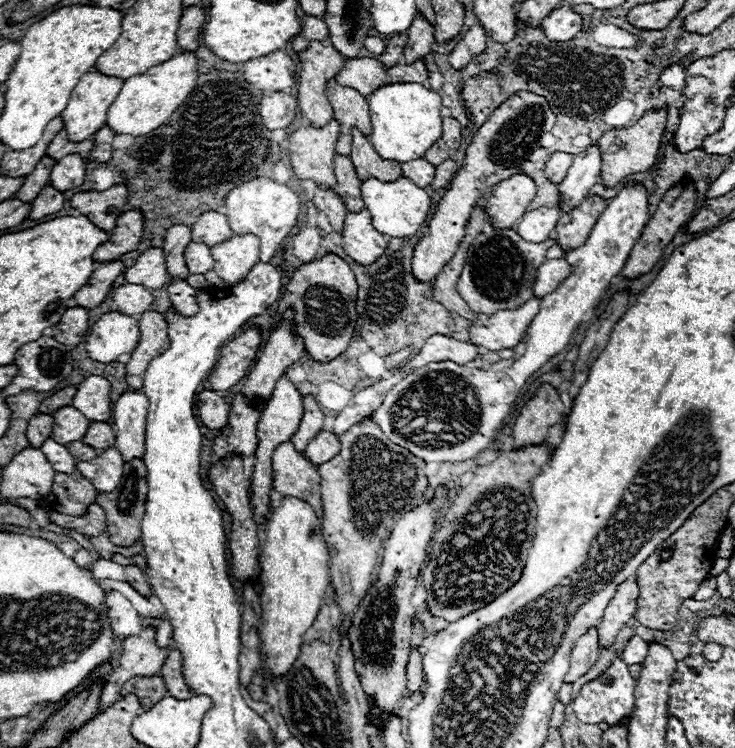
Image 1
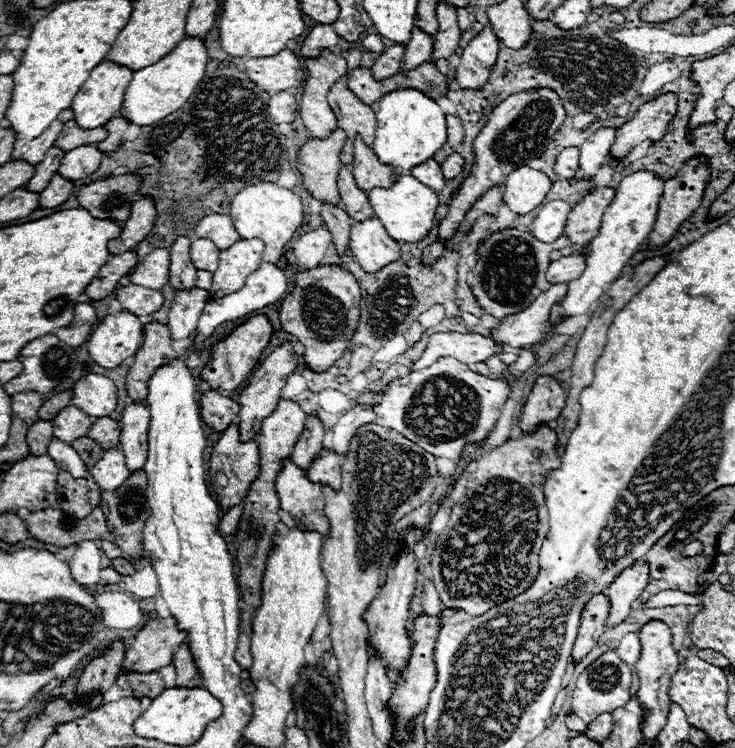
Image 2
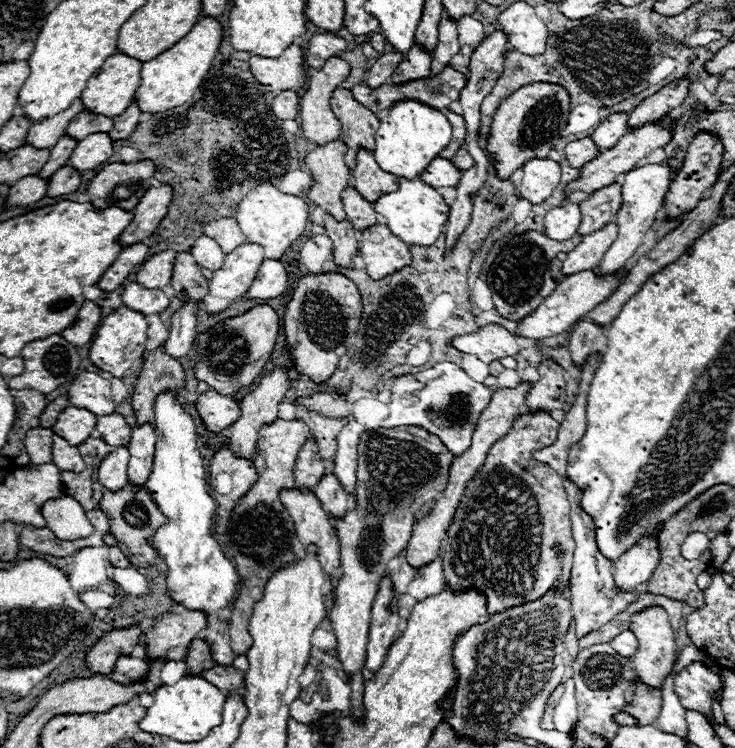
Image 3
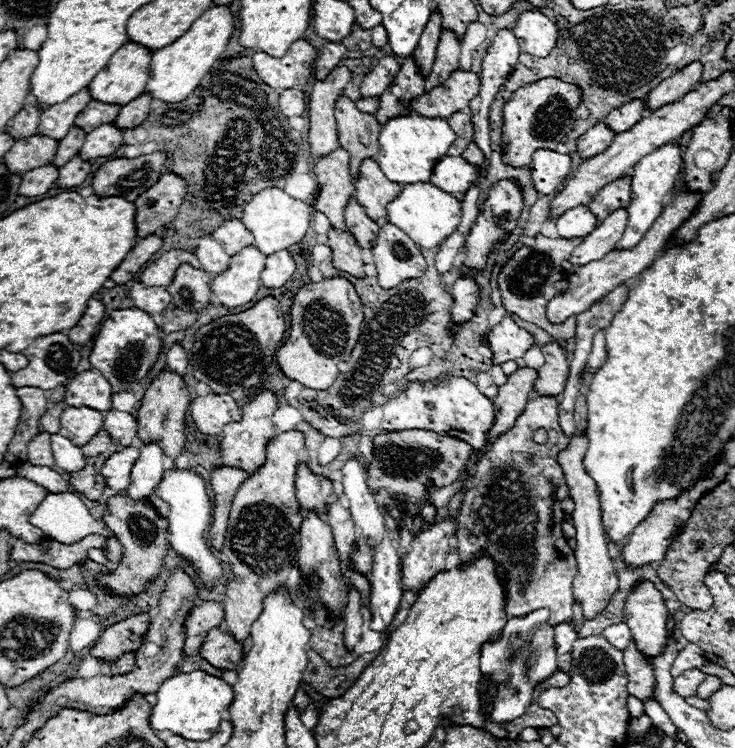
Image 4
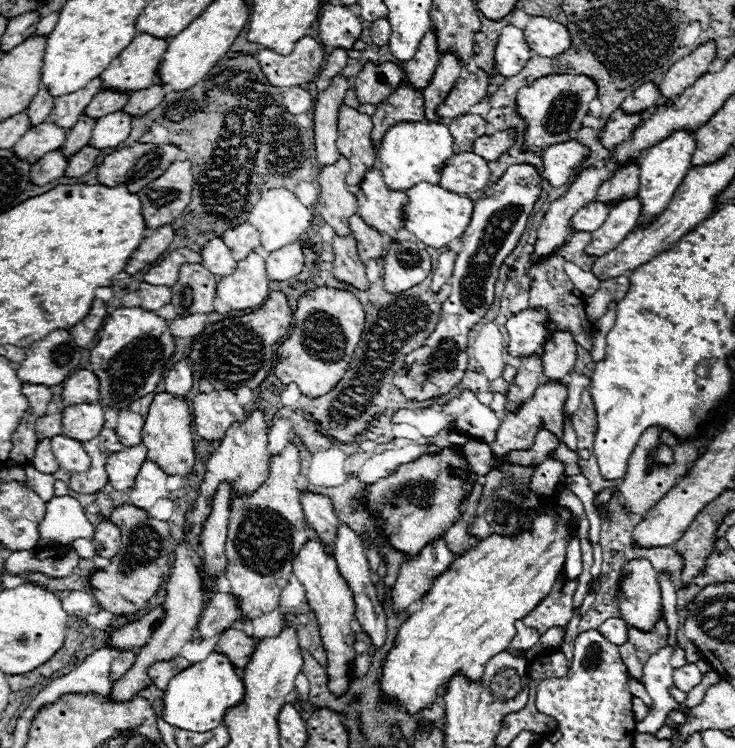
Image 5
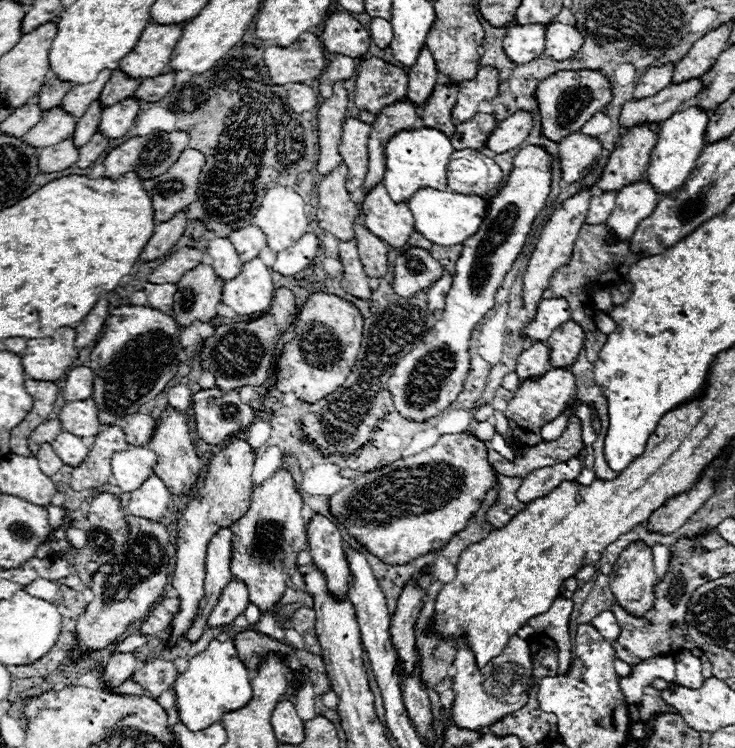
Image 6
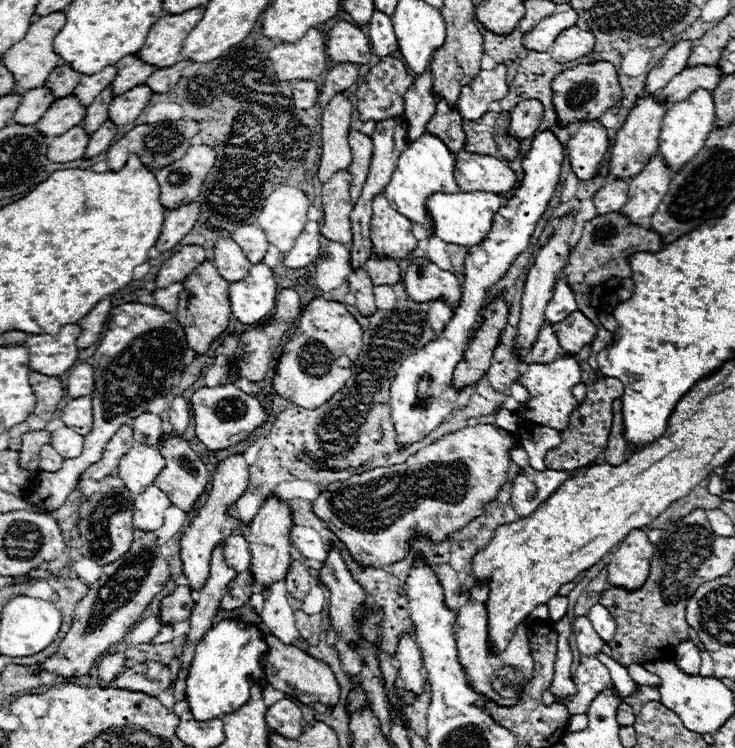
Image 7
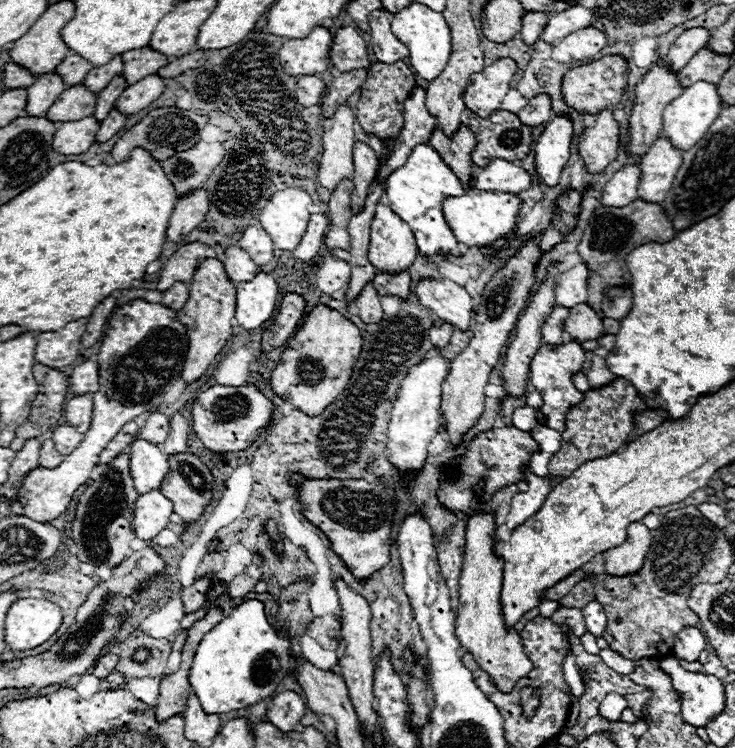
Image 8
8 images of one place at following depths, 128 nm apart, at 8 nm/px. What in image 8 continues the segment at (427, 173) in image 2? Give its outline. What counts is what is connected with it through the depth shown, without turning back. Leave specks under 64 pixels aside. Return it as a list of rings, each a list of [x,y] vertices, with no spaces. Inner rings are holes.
[[[492,158],[486,166],[472,168],[472,188],[486,192],[520,192],[532,186],[532,176],[518,164]]]

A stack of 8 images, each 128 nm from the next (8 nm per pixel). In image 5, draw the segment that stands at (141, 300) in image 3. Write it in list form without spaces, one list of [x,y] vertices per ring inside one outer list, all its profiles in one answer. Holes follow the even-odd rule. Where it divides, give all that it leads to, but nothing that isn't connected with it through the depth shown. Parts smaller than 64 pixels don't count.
[[[146,282],[140,284],[138,294],[142,298],[142,304],[140,306],[144,310],[152,310],[152,312],[156,312],[162,306],[170,304],[170,298],[172,298],[170,288],[166,288],[166,286],[152,286],[152,284],[146,284]]]

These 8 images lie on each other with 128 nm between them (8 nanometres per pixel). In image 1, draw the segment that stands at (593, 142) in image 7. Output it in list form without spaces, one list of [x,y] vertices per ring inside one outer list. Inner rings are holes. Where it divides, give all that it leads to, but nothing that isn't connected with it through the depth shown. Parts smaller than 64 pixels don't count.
[[[514,174],[490,192],[484,204],[484,212],[492,220],[494,228],[512,228],[534,200],[534,194],[534,180],[524,174]]]

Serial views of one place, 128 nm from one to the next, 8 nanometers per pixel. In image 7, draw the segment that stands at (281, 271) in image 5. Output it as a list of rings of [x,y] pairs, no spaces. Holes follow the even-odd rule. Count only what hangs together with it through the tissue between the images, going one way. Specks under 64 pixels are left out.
[[[308,222],[300,238],[296,240],[296,246],[284,254],[284,266],[286,268],[304,268],[308,266],[320,252],[320,224],[318,222]]]

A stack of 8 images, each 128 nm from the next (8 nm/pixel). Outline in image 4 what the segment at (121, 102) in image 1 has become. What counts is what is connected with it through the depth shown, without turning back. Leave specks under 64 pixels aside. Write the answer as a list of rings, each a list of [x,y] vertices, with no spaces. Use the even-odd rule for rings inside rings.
[[[228,6],[208,8],[208,12],[202,14],[184,36],[180,36],[170,46],[164,46],[152,54],[148,94],[152,94],[154,100],[162,100],[162,102],[186,100],[198,88],[206,72],[218,60],[218,56],[226,50],[232,32],[234,32],[234,16],[230,8]]]

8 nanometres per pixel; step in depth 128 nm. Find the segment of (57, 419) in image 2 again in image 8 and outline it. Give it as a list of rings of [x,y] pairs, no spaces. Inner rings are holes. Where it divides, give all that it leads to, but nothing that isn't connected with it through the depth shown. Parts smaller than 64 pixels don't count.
[[[92,394],[74,396],[64,408],[64,416],[70,426],[74,426],[80,432],[86,432],[90,428],[92,418]]]

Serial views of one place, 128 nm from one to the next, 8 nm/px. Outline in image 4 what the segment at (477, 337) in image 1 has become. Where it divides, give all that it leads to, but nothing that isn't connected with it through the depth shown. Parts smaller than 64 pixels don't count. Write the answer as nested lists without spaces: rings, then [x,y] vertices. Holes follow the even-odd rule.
[[[674,192],[672,194],[672,202],[668,208],[664,208],[664,212],[660,214],[660,218],[654,222],[654,226],[648,230],[648,234],[642,238],[642,242],[632,248],[632,250],[612,250],[608,256],[604,256],[602,260],[596,260],[596,262],[588,262],[586,266],[578,266],[576,272],[570,276],[570,282],[568,282],[568,290],[564,294],[558,294],[556,298],[552,298],[552,302],[548,302],[546,306],[546,318],[552,322],[552,324],[562,324],[566,322],[570,316],[578,316],[582,314],[584,310],[590,310],[590,306],[594,302],[598,302],[604,294],[612,292],[616,286],[624,284],[626,280],[638,276],[644,268],[648,268],[656,258],[658,254],[662,252],[662,248],[666,246],[668,238],[672,236],[672,232],[676,228],[680,228],[680,224],[684,220],[688,220],[688,216],[696,210],[696,206],[700,204],[702,200],[702,194],[690,194],[690,192]]]

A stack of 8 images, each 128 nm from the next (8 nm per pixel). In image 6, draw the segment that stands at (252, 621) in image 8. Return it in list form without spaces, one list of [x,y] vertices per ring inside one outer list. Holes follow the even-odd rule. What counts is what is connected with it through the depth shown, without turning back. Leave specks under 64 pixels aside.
[[[212,640],[202,654],[190,658],[188,670],[176,678],[172,688],[176,694],[178,718],[188,730],[194,732],[220,722],[222,714],[246,706],[248,700],[252,698],[248,670],[240,662],[232,640],[230,642]]]

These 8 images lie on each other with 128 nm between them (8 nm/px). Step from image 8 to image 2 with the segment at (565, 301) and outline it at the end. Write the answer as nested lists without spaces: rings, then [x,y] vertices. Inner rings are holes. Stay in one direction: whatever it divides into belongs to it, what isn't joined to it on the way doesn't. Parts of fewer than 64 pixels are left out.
[[[436,332],[430,336],[428,346],[422,357],[409,369],[416,371],[432,365],[440,356],[452,356],[464,364],[470,362],[484,362],[494,352],[502,352],[502,346],[498,346],[490,336],[482,334],[460,334],[460,332]]]

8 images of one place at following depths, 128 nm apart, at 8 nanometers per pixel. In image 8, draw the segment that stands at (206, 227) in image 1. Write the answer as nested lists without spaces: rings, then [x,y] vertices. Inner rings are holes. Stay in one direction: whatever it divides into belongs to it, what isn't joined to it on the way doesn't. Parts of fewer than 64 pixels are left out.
[[[248,226],[242,234],[242,238],[236,242],[236,246],[240,246],[242,250],[248,250],[250,258],[262,266],[268,264],[274,256],[274,242],[272,238],[258,226]]]

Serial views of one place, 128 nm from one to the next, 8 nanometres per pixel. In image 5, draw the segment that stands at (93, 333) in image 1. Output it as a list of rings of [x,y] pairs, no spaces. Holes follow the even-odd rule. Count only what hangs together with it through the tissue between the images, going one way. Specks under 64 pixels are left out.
[[[118,308],[110,312],[90,354],[92,372],[100,378],[102,404],[122,410],[128,406],[128,402],[154,392],[172,354],[174,336],[170,334],[164,318],[142,308]]]

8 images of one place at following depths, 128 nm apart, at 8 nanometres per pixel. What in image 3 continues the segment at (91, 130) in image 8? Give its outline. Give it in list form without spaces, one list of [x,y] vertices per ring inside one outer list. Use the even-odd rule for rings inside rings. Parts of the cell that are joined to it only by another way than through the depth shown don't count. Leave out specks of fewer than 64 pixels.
[[[26,176],[20,182],[10,186],[10,194],[6,198],[8,208],[26,208],[28,204],[38,202],[46,196],[48,182],[38,176]]]

